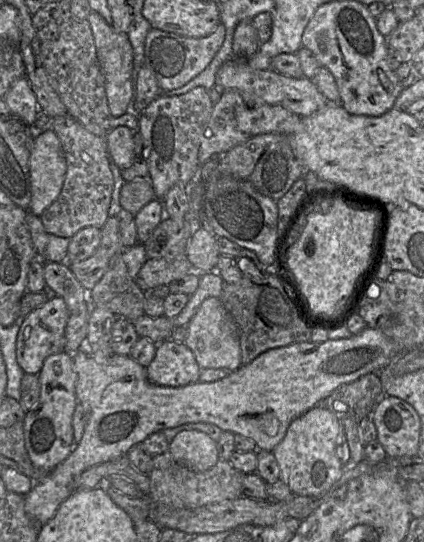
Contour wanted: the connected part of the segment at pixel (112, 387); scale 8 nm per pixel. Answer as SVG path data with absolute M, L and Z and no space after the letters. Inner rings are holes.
M366 327L358 334L353 334L350 338L342 338L342 339L328 339L324 342L300 342L294 343L288 346L277 347L270 350L267 350L260 354L257 358L255 358L251 363L247 365L242 365L239 369L231 372L230 375L226 376L223 379L213 381L213 382L195 382L190 383L184 386L178 387L170 387L170 386L160 386L157 384L153 384L150 382L146 375L146 368L135 360L133 360L129 355L120 355L113 353L109 358L107 363L98 363L90 356L83 351L78 350L74 352L72 355L73 364L75 371L77 373L75 394L77 401L83 406L86 412L86 424L84 428L84 433L82 439L79 443L77 443L76 447L71 451L68 457L50 470L42 480L35 482L33 488L29 493L24 496L25 501L25 511L26 513L39 525L42 526L46 523L46 521L54 514L57 507L70 496L70 494L74 491L75 478L81 474L86 469L98 465L103 462L110 461L112 459L118 458L122 455L125 455L127 451L133 447L134 445L140 444L146 437L150 434L162 431L167 428L176 427L186 423L211 423L223 431L229 431L234 434L240 434L242 436L253 439L257 444L258 450L266 450L272 452L274 448L282 441L285 437L287 429L290 423L297 417L301 416L311 408L321 405L324 400L332 394L337 388L340 386L350 383L352 381L357 380L361 376L372 373L379 372L380 370L389 366L398 356L402 353L397 353L397 347L394 343L385 336L380 330Z

